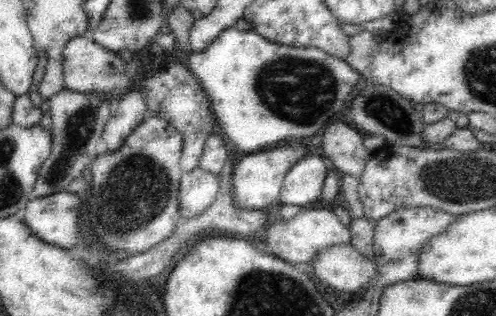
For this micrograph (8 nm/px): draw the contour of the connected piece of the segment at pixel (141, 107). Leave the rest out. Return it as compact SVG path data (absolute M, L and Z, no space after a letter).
M133 88L124 93L118 101L116 113L108 118L103 129L103 143L106 153L118 151L126 137L147 117L147 103L142 88Z

